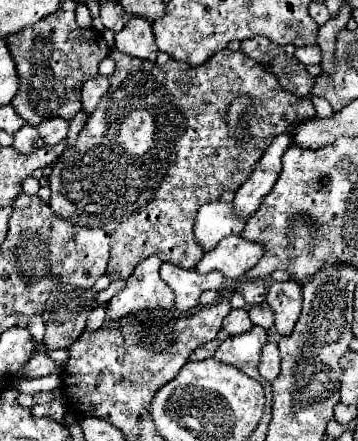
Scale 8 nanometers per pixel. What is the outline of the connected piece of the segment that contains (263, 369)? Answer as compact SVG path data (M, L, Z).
M267 342L263 346L259 372L267 382L273 382L277 378L277 374L279 374L279 350L277 350L275 342Z

